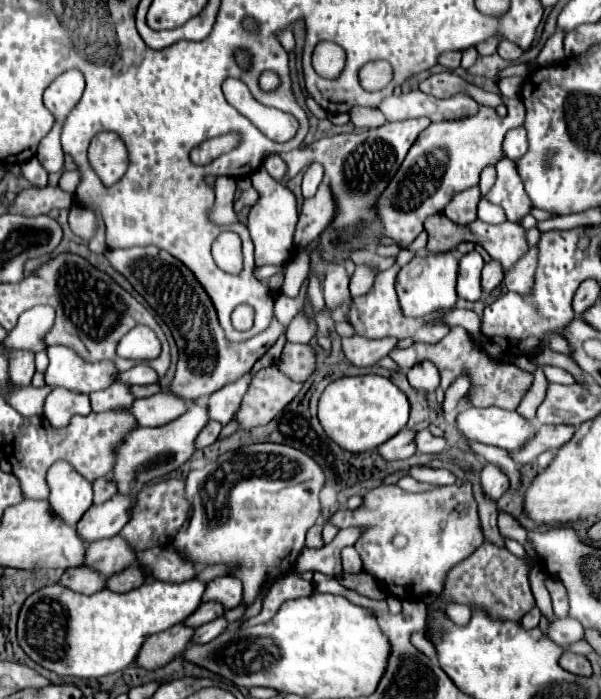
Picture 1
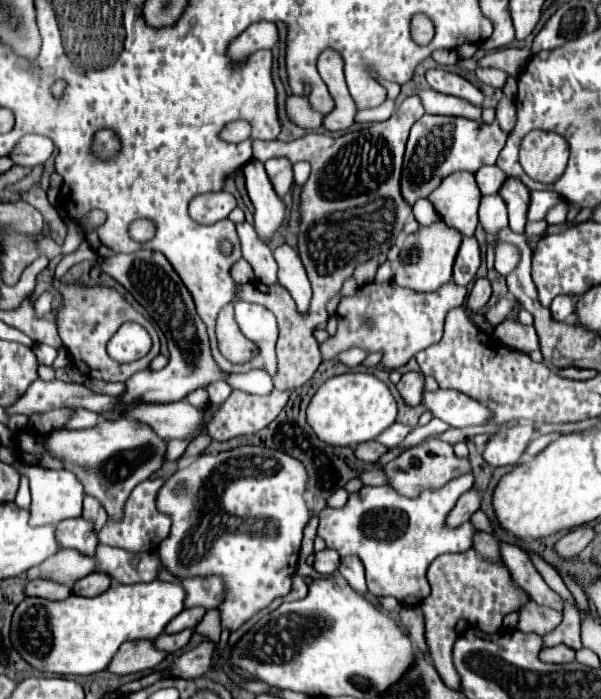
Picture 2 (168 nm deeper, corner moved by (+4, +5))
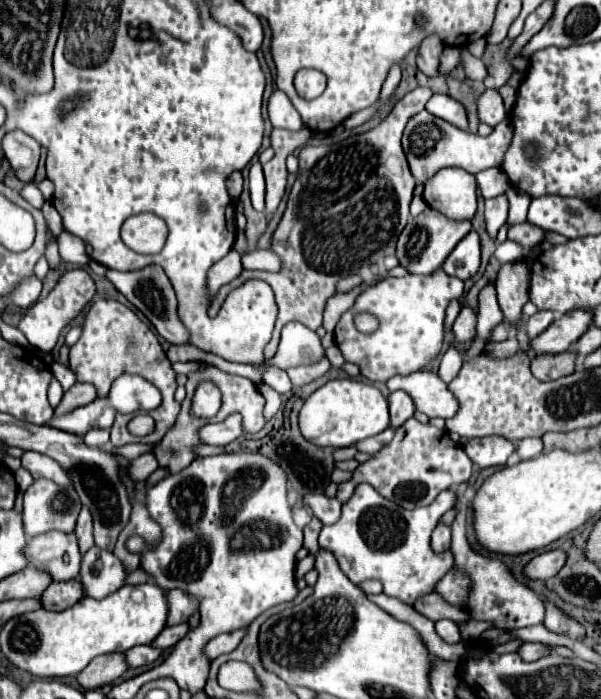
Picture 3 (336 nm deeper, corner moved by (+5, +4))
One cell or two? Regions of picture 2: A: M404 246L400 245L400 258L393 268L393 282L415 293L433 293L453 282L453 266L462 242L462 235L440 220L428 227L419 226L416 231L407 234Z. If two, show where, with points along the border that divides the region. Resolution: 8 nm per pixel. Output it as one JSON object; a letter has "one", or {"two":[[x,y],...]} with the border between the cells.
{"A":"one"}

